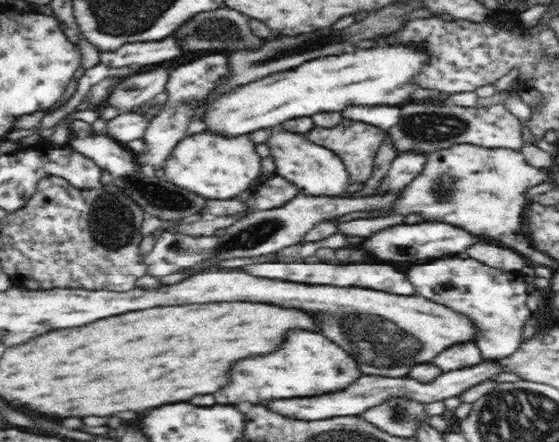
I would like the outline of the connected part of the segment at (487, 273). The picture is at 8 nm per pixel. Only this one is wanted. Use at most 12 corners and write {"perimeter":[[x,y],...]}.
{"perimeter":[[471,257],[411,265],[425,299],[467,314],[486,360],[519,349],[520,271]]}

